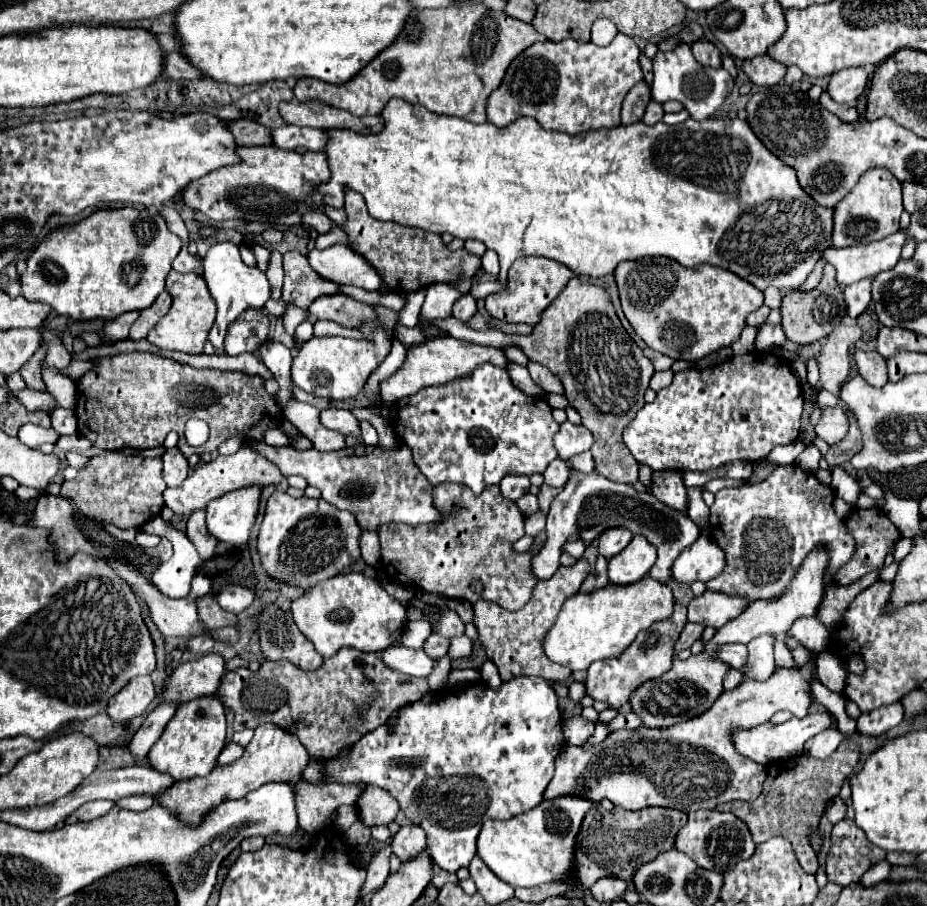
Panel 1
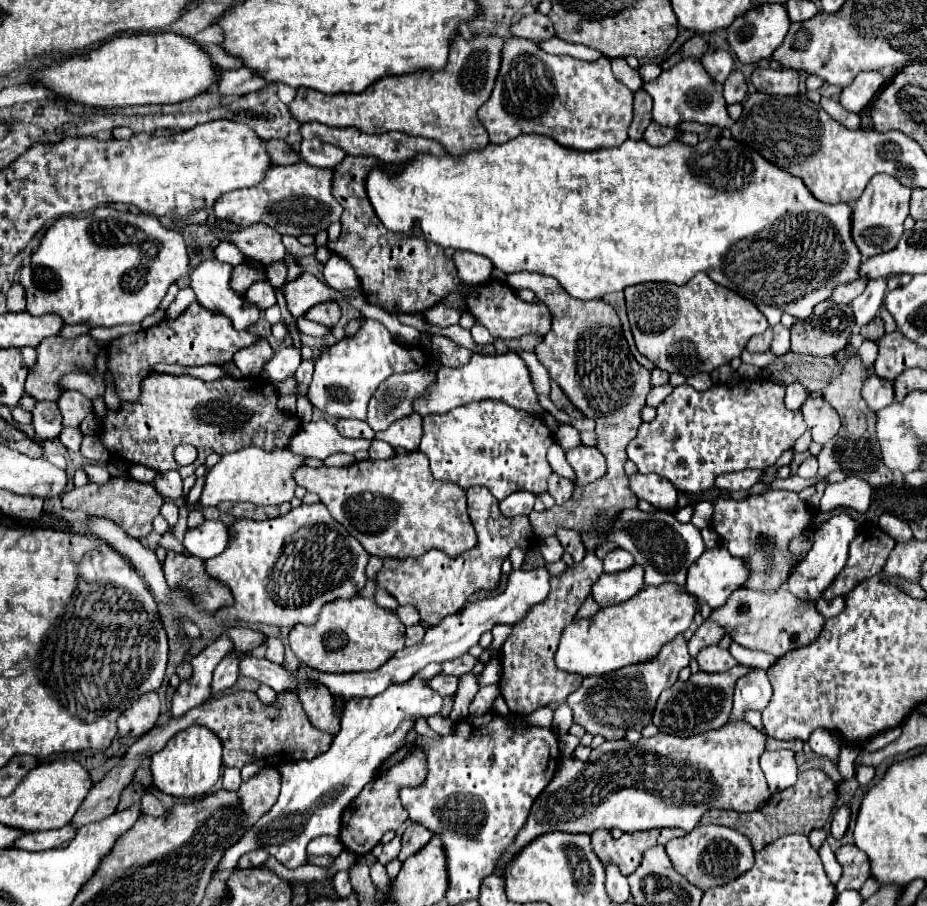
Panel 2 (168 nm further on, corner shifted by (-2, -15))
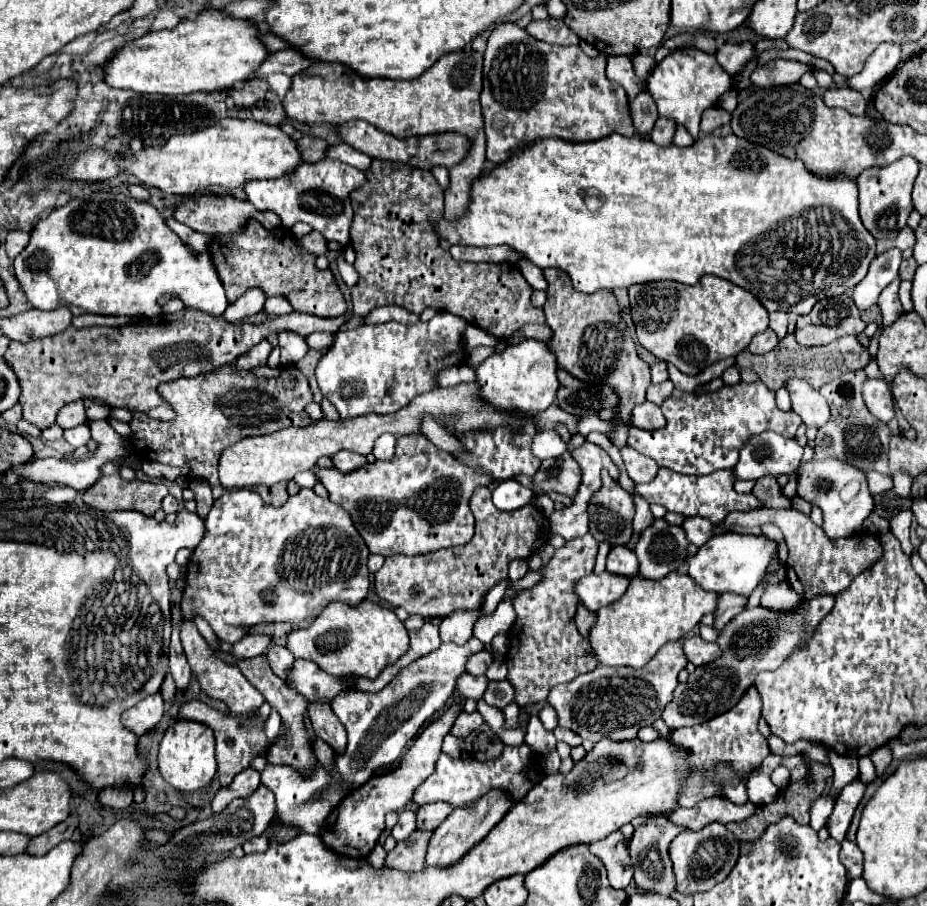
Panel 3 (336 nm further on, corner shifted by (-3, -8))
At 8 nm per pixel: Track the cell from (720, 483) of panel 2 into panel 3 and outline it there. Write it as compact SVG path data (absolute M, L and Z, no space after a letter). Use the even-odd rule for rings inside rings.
M768 433L748 439L746 445L742 445L734 473L738 479L760 479L764 475L776 477L782 473L790 475L796 471L800 459L802 447L796 439L784 439L778 433Z

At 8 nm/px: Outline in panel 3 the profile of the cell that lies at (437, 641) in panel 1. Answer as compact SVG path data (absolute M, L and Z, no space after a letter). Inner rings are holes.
M482 651L482 653L474 655L474 657L470 657L470 661L466 663L466 671L468 671L470 675L484 675L492 661L494 661L492 655L490 655L488 651Z

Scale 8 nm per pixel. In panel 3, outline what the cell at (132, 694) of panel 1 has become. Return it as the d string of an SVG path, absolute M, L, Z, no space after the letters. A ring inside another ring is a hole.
M156 693L156 695L148 695L140 703L136 703L132 709L124 711L122 723L132 733L144 735L158 725L158 721L162 719L162 713L164 713L164 699L160 697L160 693Z

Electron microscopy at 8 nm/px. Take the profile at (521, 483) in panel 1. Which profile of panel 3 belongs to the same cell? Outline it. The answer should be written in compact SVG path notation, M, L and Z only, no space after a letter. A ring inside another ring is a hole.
M500 481L492 489L492 501L500 511L514 511L534 501L534 493L518 481Z

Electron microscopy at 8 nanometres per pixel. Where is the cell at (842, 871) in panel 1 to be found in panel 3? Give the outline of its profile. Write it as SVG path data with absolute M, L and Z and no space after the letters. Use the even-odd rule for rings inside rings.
M844 841L842 843L840 861L846 865L850 879L862 875L862 851L858 849L856 843L852 843L852 841Z

